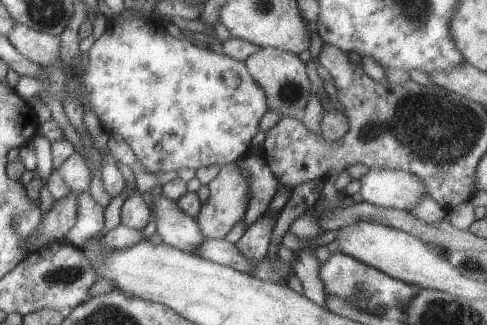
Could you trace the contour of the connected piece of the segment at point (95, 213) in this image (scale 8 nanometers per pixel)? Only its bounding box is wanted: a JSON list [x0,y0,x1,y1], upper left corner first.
[66,192,105,247]

